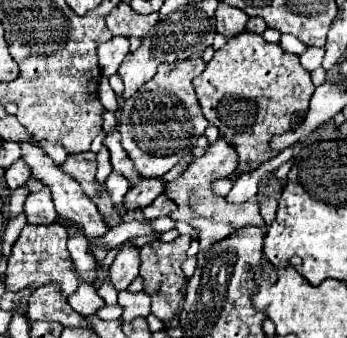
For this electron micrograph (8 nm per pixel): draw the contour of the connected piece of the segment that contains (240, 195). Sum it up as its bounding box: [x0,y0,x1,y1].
[225,146,294,203]

